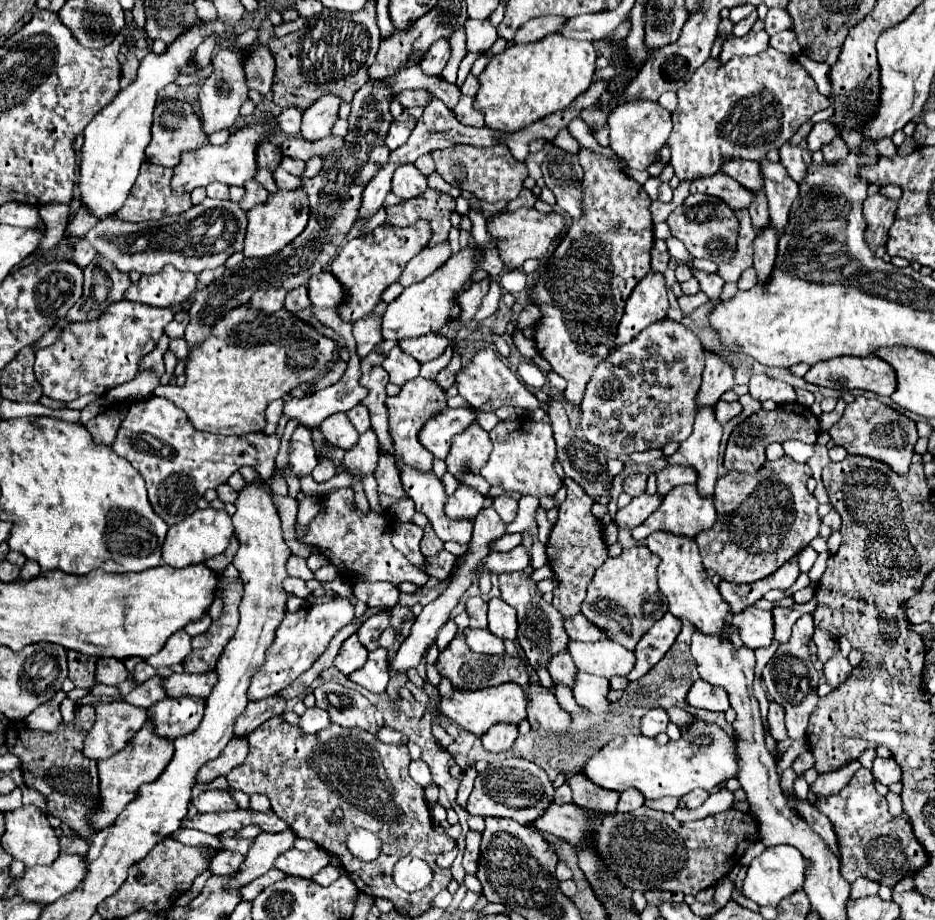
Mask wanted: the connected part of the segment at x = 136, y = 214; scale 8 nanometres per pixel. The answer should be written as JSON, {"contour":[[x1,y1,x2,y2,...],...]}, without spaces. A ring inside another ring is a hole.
{"contour":[[145,161,125,205,115,213,115,217,121,219,121,221,139,223,139,221,149,221,149,219,163,219,167,215,179,215,179,213,185,213,187,209,191,209,193,207,191,193,173,191,171,189,171,177,173,177,173,169]]}

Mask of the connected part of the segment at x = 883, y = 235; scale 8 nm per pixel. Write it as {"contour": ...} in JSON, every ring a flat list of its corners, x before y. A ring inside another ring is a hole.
{"contour":[[873,195,865,199,865,207,863,207,863,217,867,223,865,241,871,251,877,251,877,247,883,247,887,243,887,235,895,211,897,211,897,203,885,199,883,195]]}

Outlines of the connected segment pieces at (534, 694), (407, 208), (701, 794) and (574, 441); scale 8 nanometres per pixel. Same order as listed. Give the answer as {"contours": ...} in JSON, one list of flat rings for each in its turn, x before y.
{"contours":[[[529,685,527,695,531,695,531,703,527,707,527,721,531,729,543,729,551,733,563,733,571,727,571,715,563,711,549,689,539,685]],[[427,189,423,195,409,199,403,205,385,207,387,223,391,223,391,225,403,227,417,219,427,219,433,229,433,237,429,243,431,247,439,245,447,239,449,229,451,229,449,215,453,209,455,209,455,199,437,189]],[[695,789,695,791,687,793,687,795,683,797,683,801,685,801,685,805,687,805,689,809,697,809,697,807,701,807,701,805,705,803,707,797,709,797,707,791,703,791,703,789]],[[553,401,549,405,549,419,551,419,551,427,555,433,555,441,557,441,557,459,565,471,567,477,571,477,575,483,579,483,587,495,591,495,591,499,595,503,601,505,609,505,611,501,611,489,613,489,613,477,609,477,607,473,607,457,603,455,603,451,599,447,595,447,589,441,583,441,575,435,575,431,571,429,565,409,561,405,561,401]]]}

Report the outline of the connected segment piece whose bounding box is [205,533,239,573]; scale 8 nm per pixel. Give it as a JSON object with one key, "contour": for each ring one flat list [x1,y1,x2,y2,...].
{"contour":[[233,533,229,547,227,547,221,555,217,555,217,557,213,557,213,559,207,559,207,563,205,563,205,565,207,565,207,567,213,567,213,571,215,571,215,573,223,573,223,569,233,561,233,557,235,557,237,549,239,549,239,539,237,539,237,535]]}

